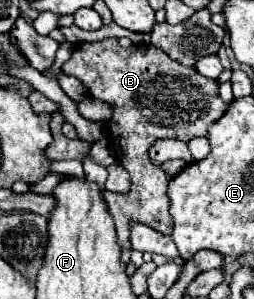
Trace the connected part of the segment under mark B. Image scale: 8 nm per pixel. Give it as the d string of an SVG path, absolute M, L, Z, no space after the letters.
M105 38L101 42L83 42L83 44L75 46L71 58L63 64L63 72L69 74L69 76L75 76L77 80L81 80L89 88L89 94L93 98L99 98L99 100L113 106L113 118L105 124L109 134L111 134L109 142L113 144L115 158L131 174L131 192L127 194L127 198L125 198L125 194L111 194L107 190L103 192L103 196L107 200L107 206L109 206L109 212L111 212L111 216L115 220L119 244L121 246L131 246L129 244L129 226L131 226L131 222L141 222L145 226L155 228L161 234L171 234L173 222L171 222L169 198L167 198L167 186L171 182L171 176L167 176L159 164L151 162L149 148L159 138L175 138L175 140L189 142L191 138L207 136L207 128L213 122L217 122L217 118L223 116L227 112L227 106L229 106L223 100L219 100L217 82L201 76L195 68L185 68L179 62L167 58L167 54L163 54L155 46L137 46L137 44L133 44L129 48L123 48L123 46L119 46L117 38Z

